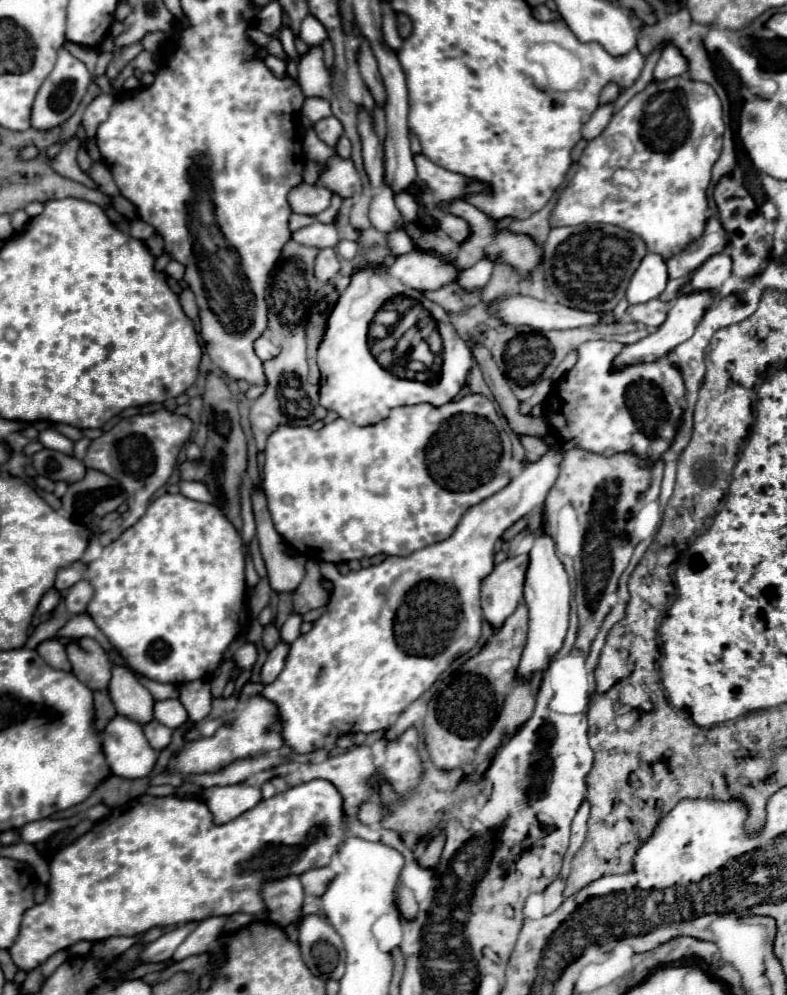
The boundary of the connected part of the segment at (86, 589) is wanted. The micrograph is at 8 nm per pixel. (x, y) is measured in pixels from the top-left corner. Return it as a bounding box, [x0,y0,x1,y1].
[65,579,93,615]

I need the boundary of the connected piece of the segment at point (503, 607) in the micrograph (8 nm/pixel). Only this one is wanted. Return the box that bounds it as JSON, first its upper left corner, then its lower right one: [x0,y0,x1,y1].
[481,555,529,629]

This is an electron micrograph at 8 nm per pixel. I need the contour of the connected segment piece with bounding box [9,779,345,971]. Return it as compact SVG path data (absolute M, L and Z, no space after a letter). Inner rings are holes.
M313 779L309 783L289 787L271 799L263 799L251 811L223 825L213 823L213 815L203 799L141 795L127 805L113 809L111 815L97 821L89 833L55 853L49 867L51 883L47 899L25 911L21 931L9 947L9 955L19 969L29 971L41 965L41 961L47 961L53 953L67 949L77 941L95 943L115 935L133 937L153 927L203 921L207 917L221 915L229 917L233 913L249 913L255 921L265 921L267 907L261 897L263 883L329 865L333 853L345 841L343 825L343 797L337 787L325 779ZM275 845L307 847L275 849Z

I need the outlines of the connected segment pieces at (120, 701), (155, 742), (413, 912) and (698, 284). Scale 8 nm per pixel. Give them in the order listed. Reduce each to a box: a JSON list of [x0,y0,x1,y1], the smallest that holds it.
[[109,667,155,725],[143,721,171,751],[399,889,417,921],[683,253,731,291]]

